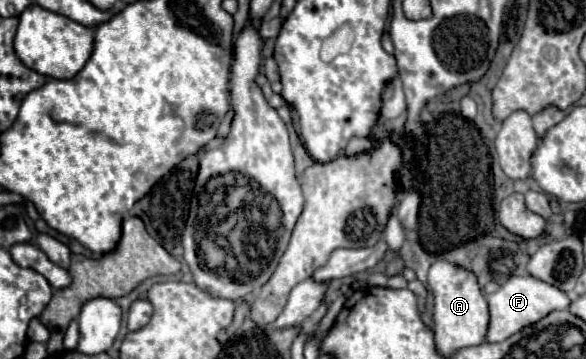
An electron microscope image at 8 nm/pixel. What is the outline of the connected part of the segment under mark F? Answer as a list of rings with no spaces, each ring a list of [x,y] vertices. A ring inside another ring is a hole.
[[[532,275],[510,277],[498,291],[486,295],[486,299],[490,305],[490,323],[488,323],[488,333],[486,333],[488,343],[504,341],[504,339],[512,337],[514,333],[518,333],[520,329],[540,321],[550,311],[568,309],[568,305],[570,305],[570,299],[564,291],[560,291],[554,285],[548,285],[548,283],[544,283]]]

